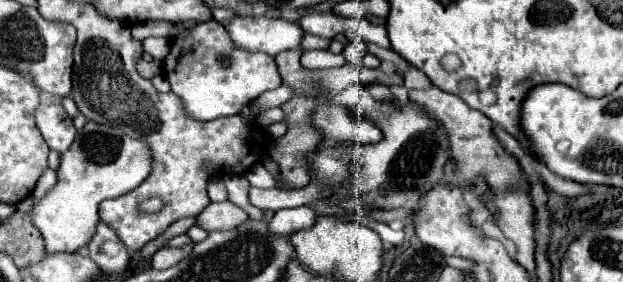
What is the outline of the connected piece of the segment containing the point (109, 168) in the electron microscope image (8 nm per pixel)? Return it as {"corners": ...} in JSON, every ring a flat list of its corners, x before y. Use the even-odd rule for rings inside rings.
{"corners":[[88,122,82,132,78,132,72,148,60,156,56,186,48,190,32,210,32,224,40,230,46,242,46,252,76,252,86,246,96,234,96,226,100,222,98,204,106,198,126,194,144,182,150,172,148,154,150,150,142,142,122,136,120,130],[92,152,100,152,102,158,94,162]]}

